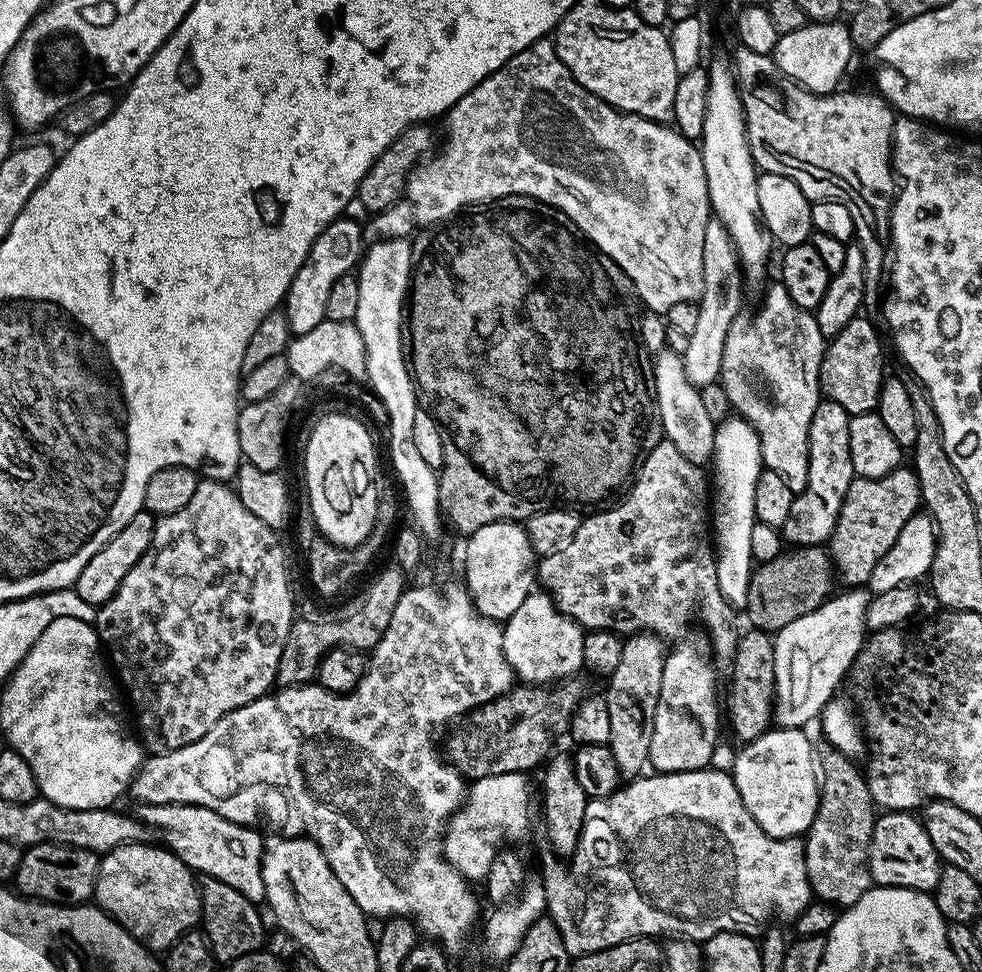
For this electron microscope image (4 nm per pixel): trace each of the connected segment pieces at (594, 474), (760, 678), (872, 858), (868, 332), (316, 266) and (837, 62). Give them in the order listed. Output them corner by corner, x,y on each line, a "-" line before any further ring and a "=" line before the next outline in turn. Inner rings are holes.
506,196
502,206
476,206
455,212
447,220
425,227
421,232
424,233
417,240
411,241
413,269
410,303
406,308
406,336
410,341
410,371
419,407
438,422
442,434
444,466
438,472
438,498
443,519
463,534
470,534
494,522
524,522
534,513
551,508
572,510
577,507
575,504
600,506
611,501
615,492
623,493
640,471
648,452
654,450
664,436
659,422
644,424
651,416
653,419
654,396
640,369
638,297
630,278
607,254
597,250
565,212
540,200
529,200
527,196
-
448,502
454,504
452,512
444,512
=
748,630
741,635
738,646
736,647
736,653
732,659
732,666
730,669
730,675
732,675
732,681
728,684
728,708
726,704
726,722
732,726
732,732
740,739
740,742
747,742
750,740
756,740
762,733
769,731
774,724
774,701
776,699
776,683
774,682
774,646
772,645
773,637
764,631
=
884,810
877,815
870,838
868,869
873,885
882,888
905,888
915,892
935,893
940,881
942,861
930,834
924,828
923,819
916,820
911,811
894,812
=
864,314
846,322
846,326
842,326
842,330
827,341
820,367
820,391
823,399
838,402
838,406
842,406
849,416
876,411
885,375
884,348
880,345
880,336
=
344,219
333,220
326,230
322,230
322,234
318,234
314,246
310,246
310,254
306,254
298,274
294,274
290,282
288,293
282,301
282,311
293,337
309,333
325,320
326,301
334,282
338,282
340,276
349,275
362,259
361,225
=
839,19
806,22
798,30
782,34
771,54
781,74
803,88
817,92
819,96
837,91
841,87
840,79
852,60
852,52
854,53
851,27
847,23
840,23

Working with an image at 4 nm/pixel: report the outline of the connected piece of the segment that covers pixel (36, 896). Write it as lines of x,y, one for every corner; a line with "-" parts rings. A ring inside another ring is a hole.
34,844
24,848
24,857
14,877
14,888
30,900
42,900
45,904
86,904
96,895
96,879
100,856
85,848
71,848
61,844

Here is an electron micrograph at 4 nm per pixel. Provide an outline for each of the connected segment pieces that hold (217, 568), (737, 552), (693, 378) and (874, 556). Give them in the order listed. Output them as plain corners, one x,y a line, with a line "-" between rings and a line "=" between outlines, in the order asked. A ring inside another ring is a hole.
201,479
190,502
186,502
182,510
157,519
154,538
146,554
142,554
142,558
134,562
134,570
130,570
130,574
122,578
122,586
118,586
116,593
105,604
99,605
94,621
96,634
126,693
131,711
132,708
136,711
134,728
141,745
149,753
173,752
182,746
190,746
190,742
198,742
198,738
207,734
226,714
254,702
276,684
278,658
282,658
282,646
286,642
286,634
290,634
294,619
292,588
288,585
288,568
284,565
284,548
276,536
279,536
277,529
266,526
266,522
254,518
254,514
250,514
250,510
242,506
242,498
238,498
235,487
222,480
=
729,418
716,425
711,463
716,464
714,499
710,504
710,528
714,533
718,590
737,610
747,609
748,583
754,561
750,554
750,534
758,522
754,510
754,486
764,468
760,439
743,418
=
709,218
706,222
706,238
702,238
702,282
704,289
698,301
698,323
682,354
688,380
697,386
711,384
719,377
724,343
732,321
741,313
740,303
744,300
746,287
734,242
726,226
722,226
722,222
715,218
=
898,467
882,478
856,476
852,479
832,538
826,544
835,575
839,579
841,576
848,586
867,585
874,574
874,566
882,562
890,546
894,546
898,534
902,534
902,526
906,526
906,522
910,522
910,518
917,515
921,508
918,478
911,467

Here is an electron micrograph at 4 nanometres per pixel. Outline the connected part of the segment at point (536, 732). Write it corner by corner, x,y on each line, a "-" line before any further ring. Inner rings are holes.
569,678
555,686
513,686
463,717
447,733
443,755
469,781
494,774
531,773
531,768
549,759
556,735
571,725
574,710
585,695
580,678

